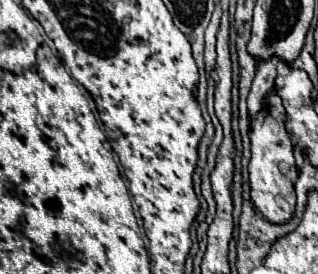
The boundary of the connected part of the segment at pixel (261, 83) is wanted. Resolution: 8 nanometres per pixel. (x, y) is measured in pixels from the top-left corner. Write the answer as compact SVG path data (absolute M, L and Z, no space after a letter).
M271 56L267 60L259 60L259 64L257 64L257 74L255 74L253 88L251 88L251 94L249 94L249 100L247 100L251 118L261 110L263 96L275 86L277 64L279 64L279 58L277 56Z

